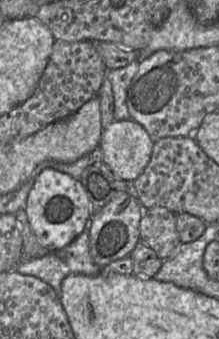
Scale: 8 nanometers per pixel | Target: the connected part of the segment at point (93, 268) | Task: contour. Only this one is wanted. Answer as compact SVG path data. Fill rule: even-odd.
M91 218L87 220L83 231L68 245L43 256L21 261L16 270L40 278L51 285L57 294L60 294L62 280L67 275L99 274L101 268L95 264L89 251L90 227Z

